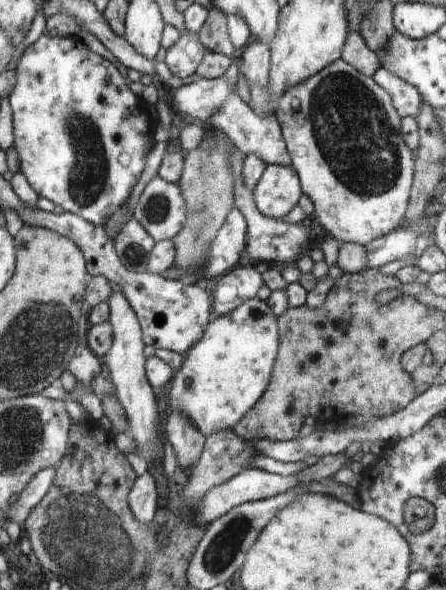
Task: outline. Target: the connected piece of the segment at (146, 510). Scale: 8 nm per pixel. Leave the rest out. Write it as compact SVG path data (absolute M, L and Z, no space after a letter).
M145 471L134 479L131 486L130 504L139 521L152 523L157 511L157 491L151 471Z

